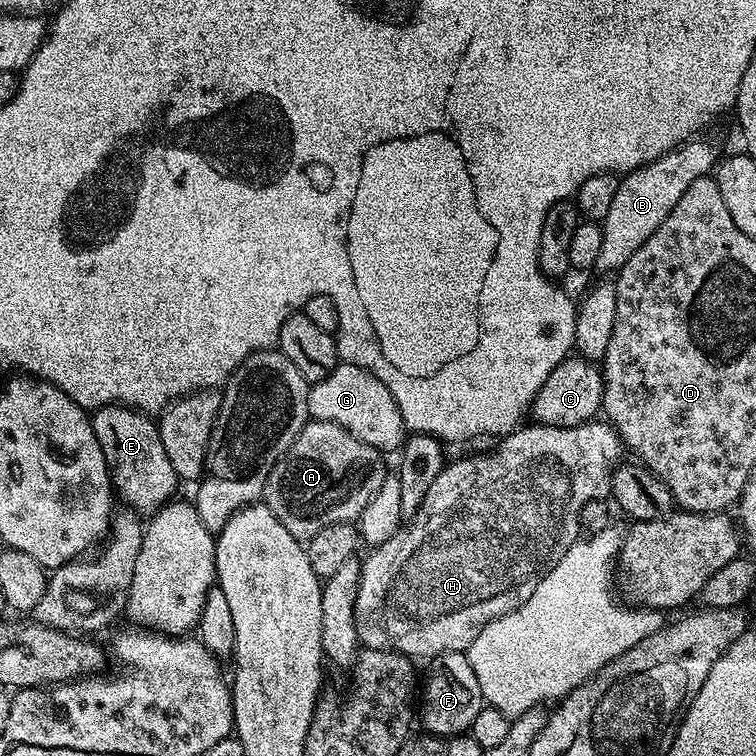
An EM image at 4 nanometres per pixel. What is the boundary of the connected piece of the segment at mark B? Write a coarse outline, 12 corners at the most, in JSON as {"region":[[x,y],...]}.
{"region":[[705,138],[620,180],[595,271],[615,273],[718,163]]}

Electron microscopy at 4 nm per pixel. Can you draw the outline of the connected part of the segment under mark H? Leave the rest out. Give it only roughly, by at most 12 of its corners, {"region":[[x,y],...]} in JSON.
{"region":[[607,422],[445,463],[360,565],[356,639],[467,653],[611,493]]}

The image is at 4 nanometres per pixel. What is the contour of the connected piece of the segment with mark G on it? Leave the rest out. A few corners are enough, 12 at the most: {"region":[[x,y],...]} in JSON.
{"region":[[337,363],[308,389],[308,415],[381,454],[406,426],[366,368]]}

